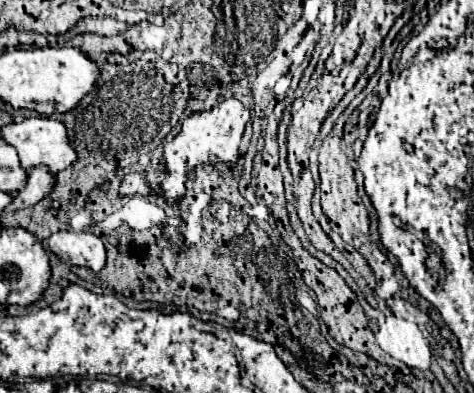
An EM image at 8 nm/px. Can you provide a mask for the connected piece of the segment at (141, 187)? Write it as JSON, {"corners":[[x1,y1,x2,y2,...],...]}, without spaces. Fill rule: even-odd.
{"corners":[[129,172,123,180,121,180,121,186,119,186,119,196,133,196,133,194,139,194,139,196,147,196,151,192,151,184,147,182,147,172]]}

